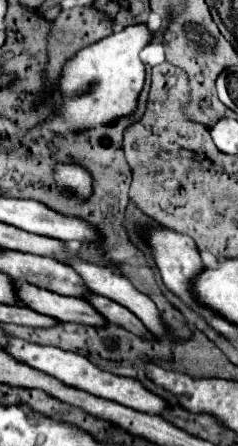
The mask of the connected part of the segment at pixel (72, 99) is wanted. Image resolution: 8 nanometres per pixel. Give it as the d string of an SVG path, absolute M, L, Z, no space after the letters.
M147 23L127 25L123 31L81 49L71 61L67 61L59 79L59 89L55 89L53 95L59 117L47 123L47 129L51 133L65 135L95 125L107 125L123 115L129 115L135 109L137 95L145 83L145 65L139 53L151 43L153 35L155 33Z

